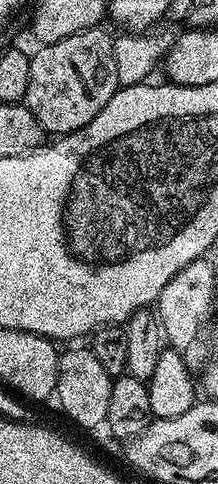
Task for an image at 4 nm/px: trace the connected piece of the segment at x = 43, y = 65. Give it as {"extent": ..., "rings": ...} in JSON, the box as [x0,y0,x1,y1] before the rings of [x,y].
{"extent":[23,27,120,135],"rings":[[[103,27],[86,29],[85,31],[77,31],[77,35],[69,35],[69,39],[61,39],[57,43],[49,43],[42,47],[36,48],[36,53],[30,54],[31,66],[29,67],[29,87],[25,91],[23,101],[30,113],[37,119],[37,123],[47,135],[66,135],[77,131],[81,127],[85,127],[97,115],[97,111],[101,111],[101,107],[105,107],[105,103],[109,103],[109,99],[113,99],[113,95],[120,88],[117,79],[116,60],[113,55],[114,43],[112,34],[107,34]]]}

